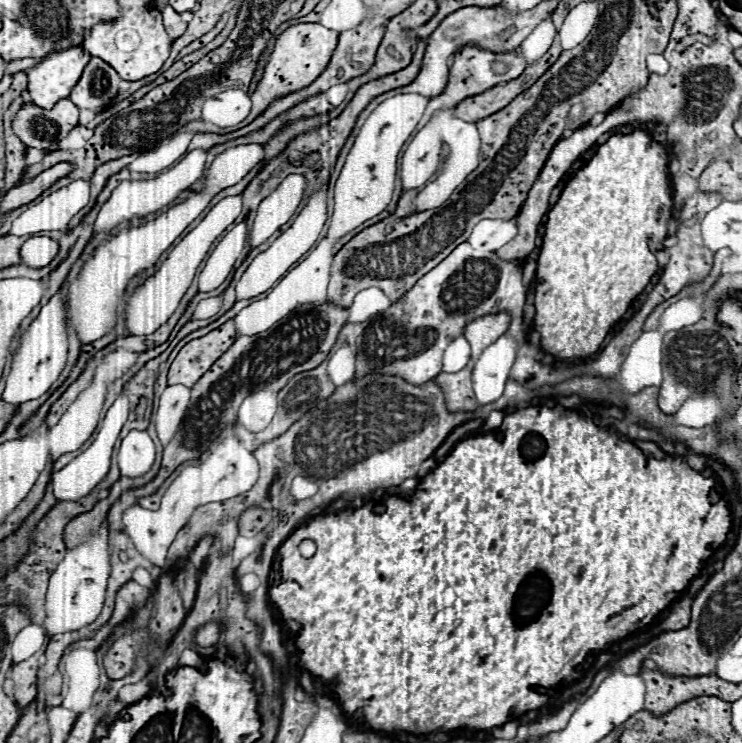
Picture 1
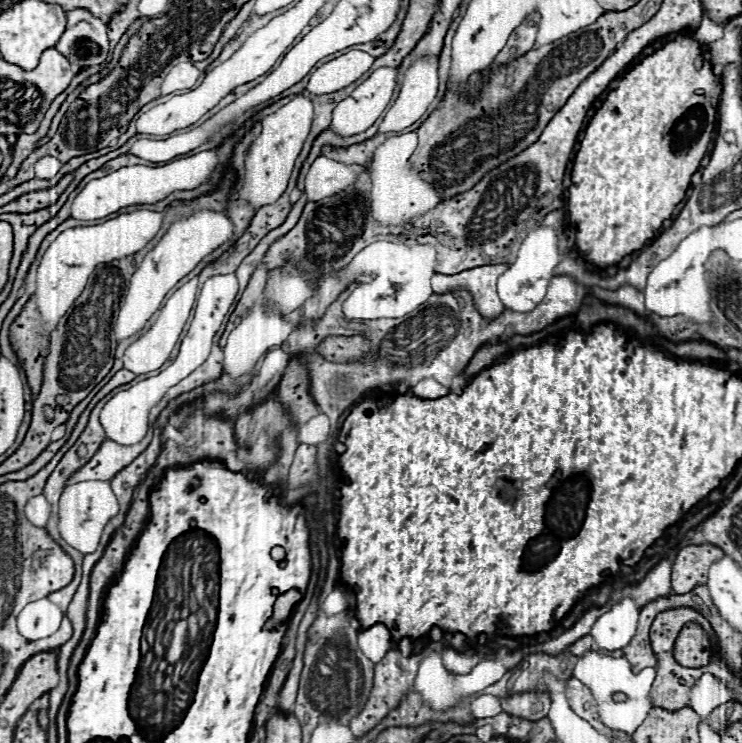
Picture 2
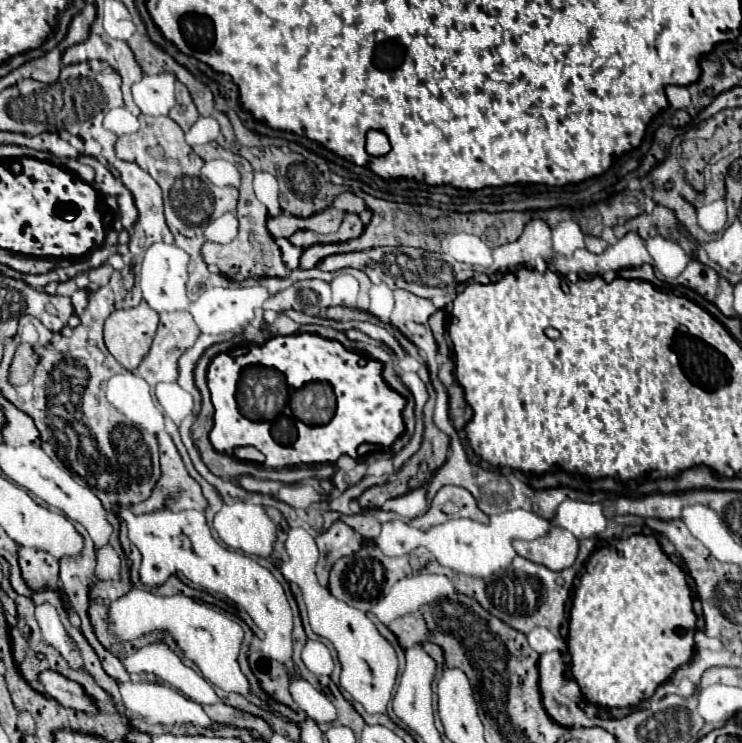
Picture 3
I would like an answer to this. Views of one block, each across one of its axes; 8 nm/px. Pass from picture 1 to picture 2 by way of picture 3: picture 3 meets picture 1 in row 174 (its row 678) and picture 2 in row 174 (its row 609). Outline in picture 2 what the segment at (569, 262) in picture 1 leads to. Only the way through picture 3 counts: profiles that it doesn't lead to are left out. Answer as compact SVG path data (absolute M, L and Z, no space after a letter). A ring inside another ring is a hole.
M682 32L634 66L618 82L618 88L606 96L586 126L574 158L572 186L568 188L568 214L576 228L576 248L584 260L596 268L614 266L654 238L654 230L662 228L662 222L686 196L690 178L708 150L720 92L720 78L712 74L706 44L696 42L692 32Z

